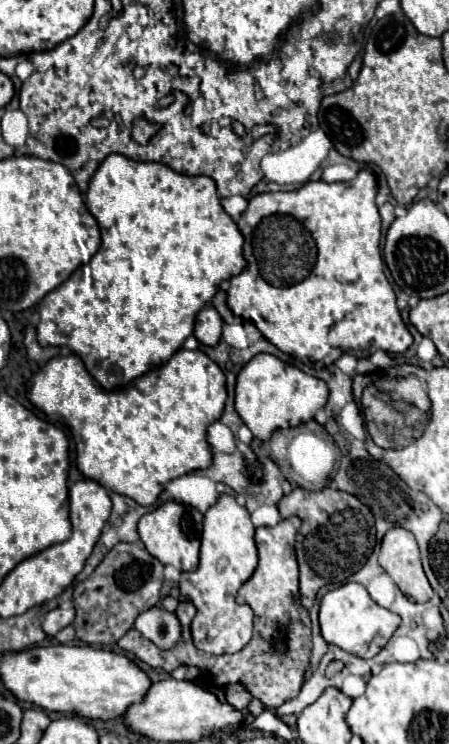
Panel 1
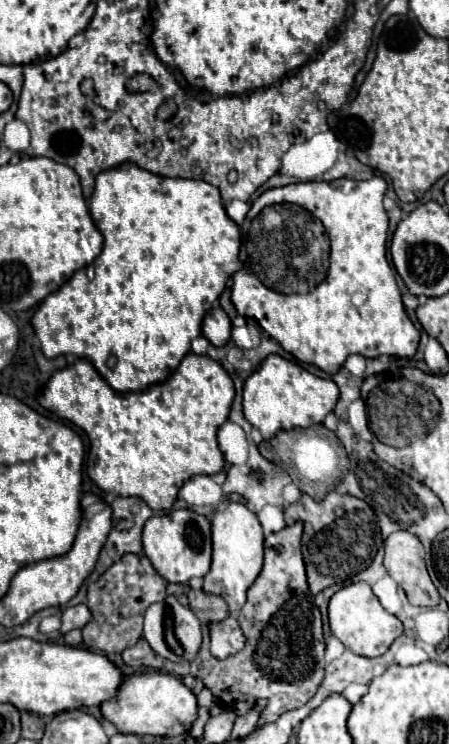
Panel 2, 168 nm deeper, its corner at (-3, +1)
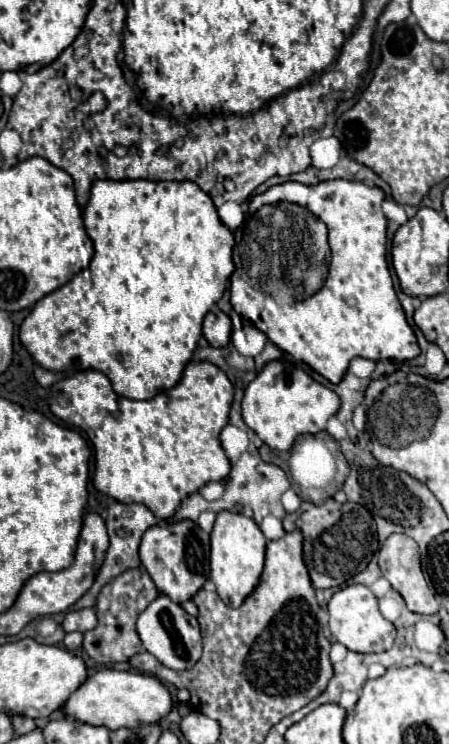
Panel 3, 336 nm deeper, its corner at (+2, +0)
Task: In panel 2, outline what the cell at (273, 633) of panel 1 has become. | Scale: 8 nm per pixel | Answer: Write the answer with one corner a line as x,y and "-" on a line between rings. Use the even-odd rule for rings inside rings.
297,521
279,533
269,533
265,537
265,563
247,591
247,603
241,609
241,629
247,637
247,645
227,657
217,659
209,653
209,624
219,622
226,617
226,603
222,597
207,595
203,591
189,591
189,609
199,617
203,631
203,645
193,661
173,663
159,657
143,637
137,645
123,651
123,661
133,669
153,667
157,671
167,671
177,677
195,675
203,681
213,695
223,701
223,705
233,705
235,701
255,701
257,697
267,697
269,705
263,711
259,725
275,721
281,713
305,705
317,691
323,681
325,669
325,643
323,643
323,623
321,613
313,601
313,595
307,587
305,565
301,557
301,533
303,523

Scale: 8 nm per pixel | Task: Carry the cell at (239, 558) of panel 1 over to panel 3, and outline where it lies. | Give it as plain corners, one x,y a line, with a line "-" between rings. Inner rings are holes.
224,510
224,512
218,512
216,516
210,540
212,540
210,578
216,584
218,596
230,608
238,608
260,582
260,574
264,570
264,554
266,554
264,534
260,532
260,528
252,518

